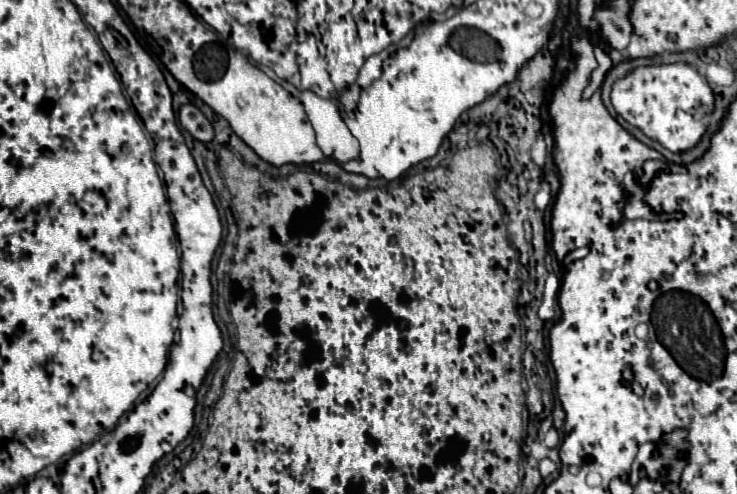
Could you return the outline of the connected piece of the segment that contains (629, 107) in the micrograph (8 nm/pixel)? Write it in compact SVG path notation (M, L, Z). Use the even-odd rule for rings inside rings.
M687 63L645 65L635 67L613 83L611 103L627 123L639 127L669 151L681 153L695 147L703 137L705 127L701 119L713 111L713 91L697 69Z

